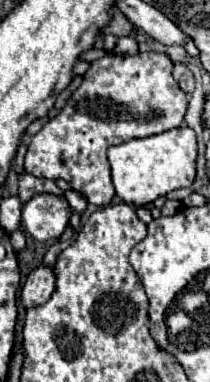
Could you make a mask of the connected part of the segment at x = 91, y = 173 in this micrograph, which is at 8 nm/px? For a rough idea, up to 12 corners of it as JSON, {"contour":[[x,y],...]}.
{"contour":[[166,54],[92,62],[24,170],[114,198],[106,152],[178,128]]}

